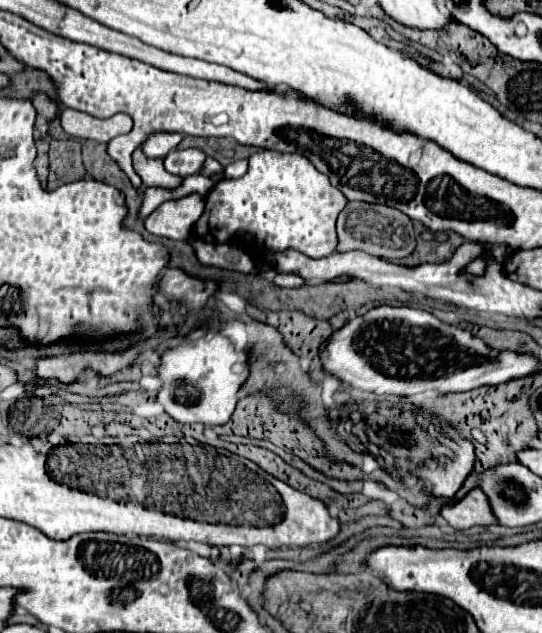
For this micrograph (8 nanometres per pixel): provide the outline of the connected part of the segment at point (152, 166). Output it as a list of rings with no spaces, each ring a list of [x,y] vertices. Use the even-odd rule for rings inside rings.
[[[136,149],[132,153],[132,161],[134,161],[134,171],[140,175],[144,187],[162,187],[162,189],[176,189],[182,179],[180,177],[172,177],[164,171],[162,167],[162,159],[148,159],[142,149]]]

